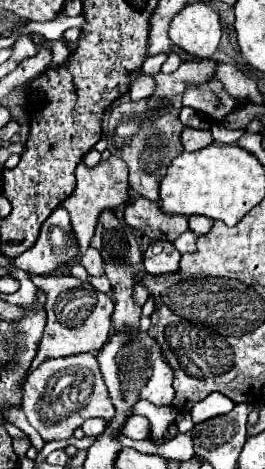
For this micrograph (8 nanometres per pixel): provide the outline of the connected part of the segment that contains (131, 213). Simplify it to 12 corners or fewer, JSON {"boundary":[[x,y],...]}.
{"boundary":[[144,197],[126,205],[124,219],[152,241],[188,231],[186,215],[164,215]]}

